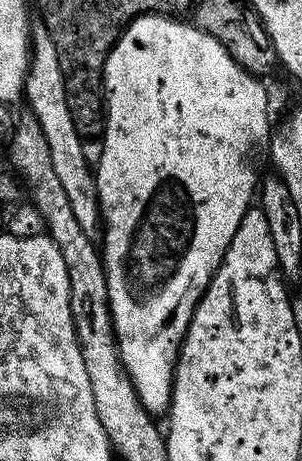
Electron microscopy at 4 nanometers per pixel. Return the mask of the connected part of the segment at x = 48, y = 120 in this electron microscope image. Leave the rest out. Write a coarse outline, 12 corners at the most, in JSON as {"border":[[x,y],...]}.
{"border":[[45,24],[31,27],[24,102],[90,237],[102,226],[97,180],[71,121]]}

